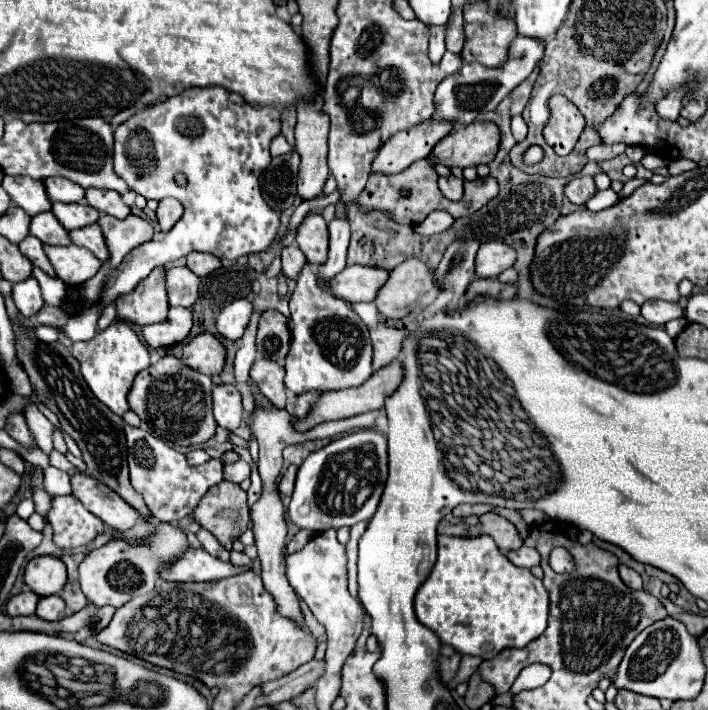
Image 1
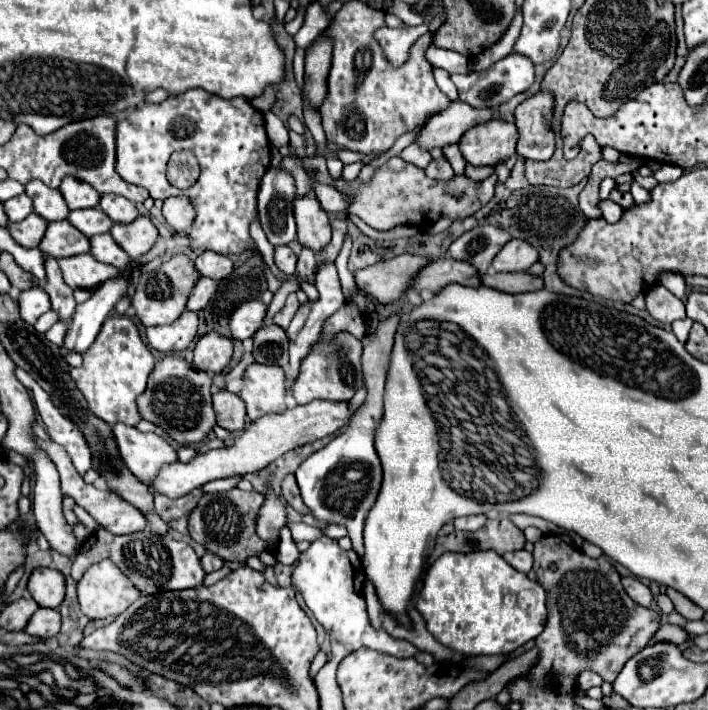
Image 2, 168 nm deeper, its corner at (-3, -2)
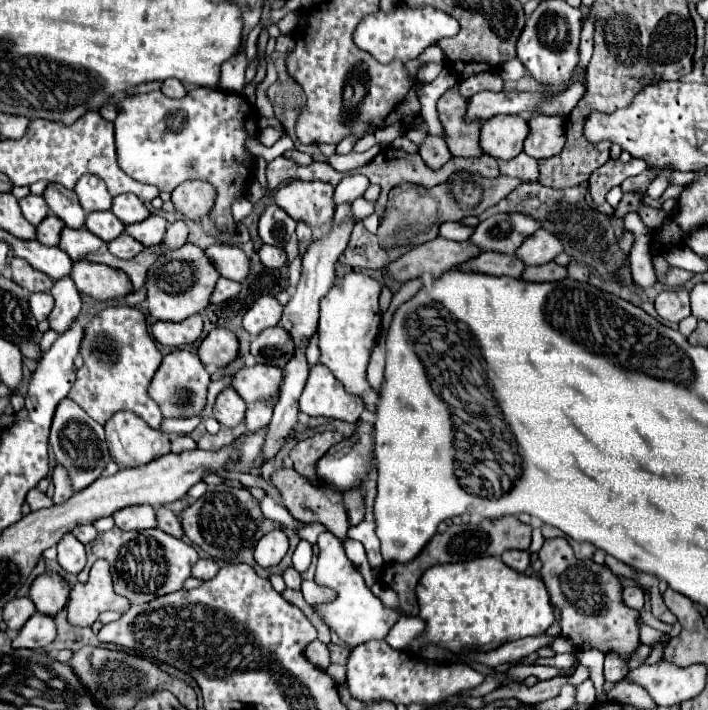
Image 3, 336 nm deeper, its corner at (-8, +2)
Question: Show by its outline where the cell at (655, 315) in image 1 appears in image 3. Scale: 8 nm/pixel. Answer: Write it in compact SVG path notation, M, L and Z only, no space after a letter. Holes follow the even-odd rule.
M684 288L678 290L664 290L656 296L656 312L660 318L668 322L680 322L682 318L690 316L690 300Z

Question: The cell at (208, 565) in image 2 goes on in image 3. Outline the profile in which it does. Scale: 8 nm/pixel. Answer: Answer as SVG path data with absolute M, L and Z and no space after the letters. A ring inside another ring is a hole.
M202 558L194 564L194 570L192 570L192 576L196 578L202 578L202 580L212 580L216 574L218 574L220 566L212 560L212 558Z

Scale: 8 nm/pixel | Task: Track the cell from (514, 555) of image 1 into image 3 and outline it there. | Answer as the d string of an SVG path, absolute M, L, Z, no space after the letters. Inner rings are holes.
M506 550L502 554L502 562L518 572L524 572L530 566L530 552L528 550Z

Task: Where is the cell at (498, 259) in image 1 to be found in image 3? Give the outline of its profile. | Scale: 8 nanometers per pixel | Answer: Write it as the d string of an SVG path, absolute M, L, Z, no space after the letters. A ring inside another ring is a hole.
M536 230L536 234L528 236L522 246L516 250L516 256L526 262L526 266L540 266L550 262L556 254L562 252L562 244L554 234L546 230Z

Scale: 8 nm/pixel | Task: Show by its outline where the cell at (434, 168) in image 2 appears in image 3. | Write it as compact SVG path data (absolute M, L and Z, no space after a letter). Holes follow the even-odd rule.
M428 136L424 144L420 144L420 156L426 162L426 166L430 166L432 170L442 168L450 158L450 150L446 146L446 140L438 138L438 136Z

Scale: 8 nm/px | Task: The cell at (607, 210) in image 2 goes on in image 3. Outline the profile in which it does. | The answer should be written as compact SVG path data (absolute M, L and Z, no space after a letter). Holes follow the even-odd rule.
M628 212L622 216L624 220L624 226L626 230L630 230L636 238L634 242L634 248L630 252L630 266L632 266L632 278L638 286L642 288L650 288L654 286L658 280L656 280L656 274L654 274L654 268L652 268L652 254L650 254L650 236L652 236L652 230L646 228L640 220L638 214L634 212Z

